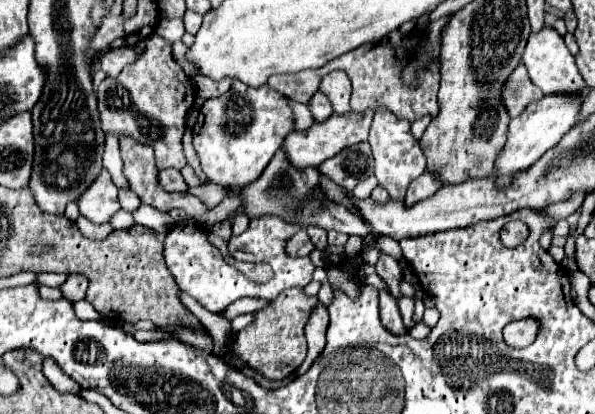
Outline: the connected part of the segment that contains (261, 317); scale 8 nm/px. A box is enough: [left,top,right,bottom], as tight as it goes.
[230,288,318,380]

